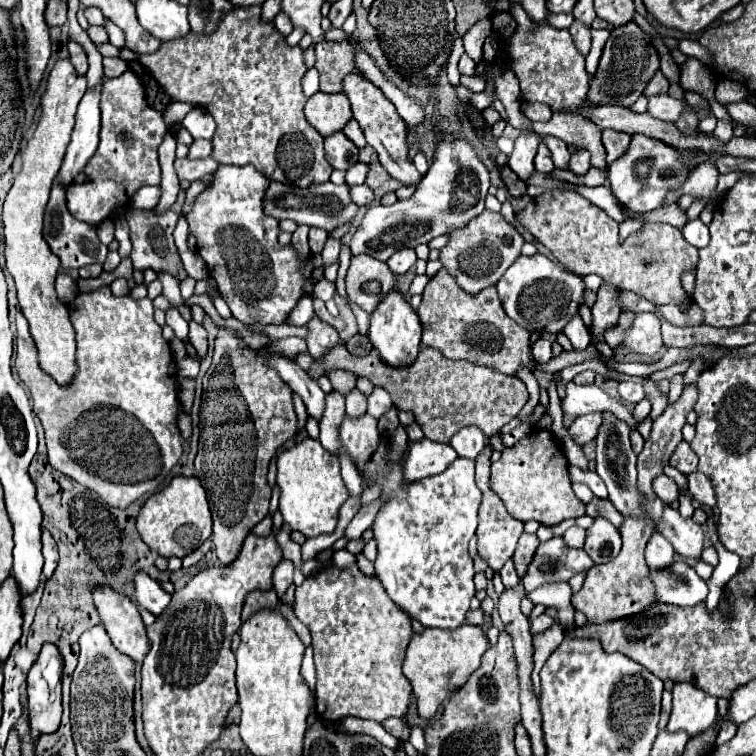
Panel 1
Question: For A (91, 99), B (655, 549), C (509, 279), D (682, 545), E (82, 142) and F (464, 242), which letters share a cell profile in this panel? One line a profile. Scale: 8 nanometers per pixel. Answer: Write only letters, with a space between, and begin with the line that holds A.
A E
B
C
D
F

